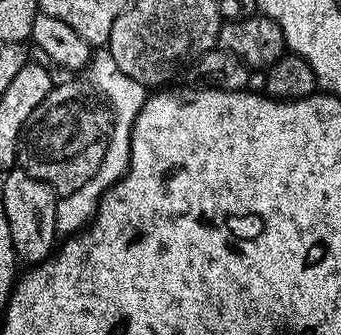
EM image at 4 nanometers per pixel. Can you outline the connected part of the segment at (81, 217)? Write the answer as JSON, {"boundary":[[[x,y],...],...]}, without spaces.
{"boundary":[[[107,50],[98,52],[101,53],[98,56],[96,53],[88,65],[87,73],[89,72],[90,76],[88,79],[100,89],[105,99],[113,107],[113,133],[111,134],[111,142],[107,142],[107,154],[103,154],[103,162],[99,162],[99,170],[95,170],[95,174],[91,174],[89,181],[84,186],[79,186],[79,190],[75,190],[75,194],[67,194],[58,199],[55,218],[57,220],[57,232],[61,234],[81,231],[97,213],[97,207],[105,191],[112,184],[116,184],[125,175],[125,171],[129,169],[133,123],[147,99],[147,89],[144,84],[135,82],[135,78],[127,78],[127,74],[123,74],[123,70],[119,70],[115,58],[111,58],[111,54]]]}

